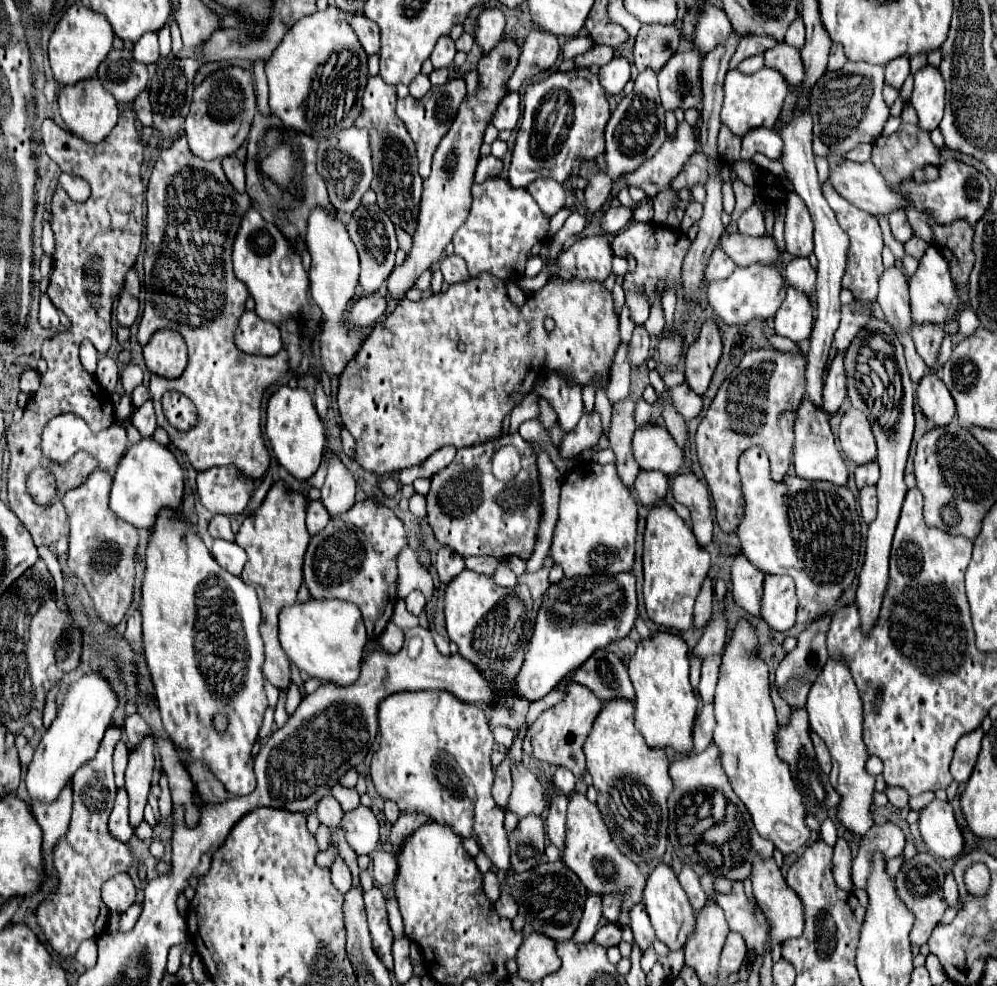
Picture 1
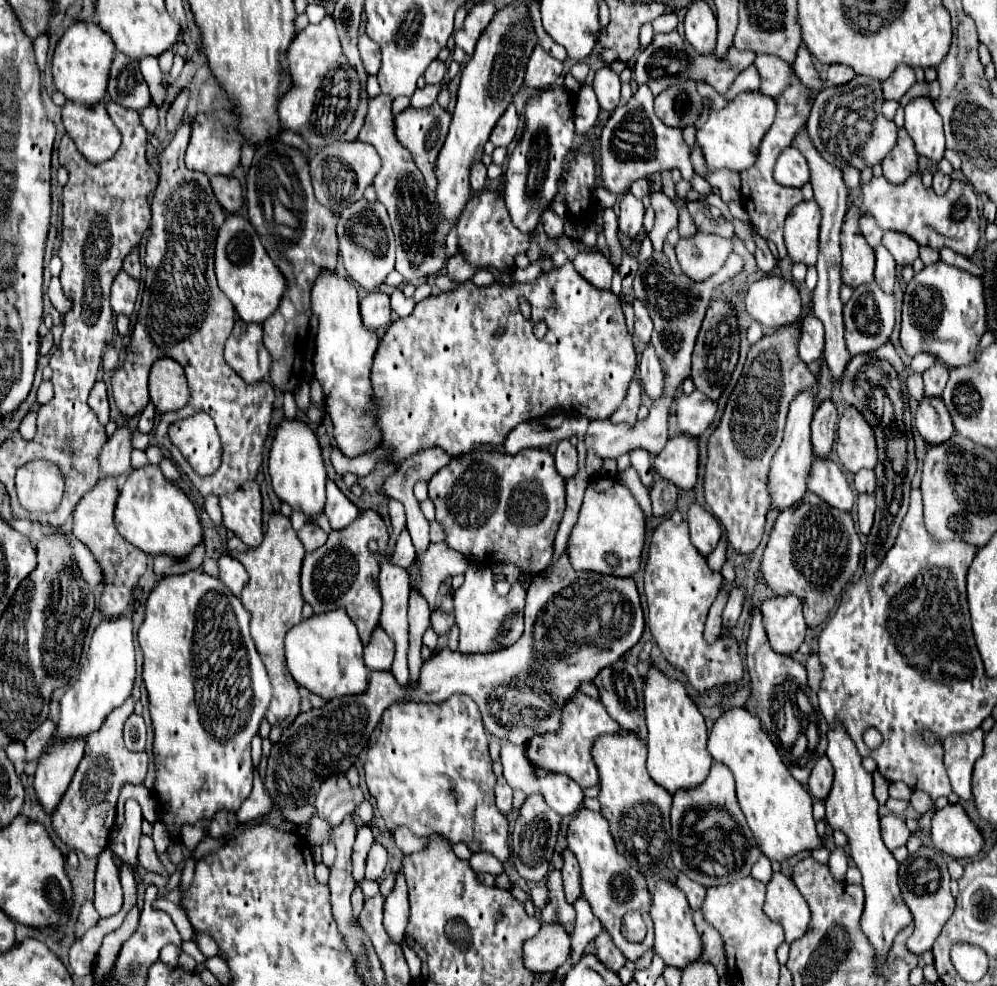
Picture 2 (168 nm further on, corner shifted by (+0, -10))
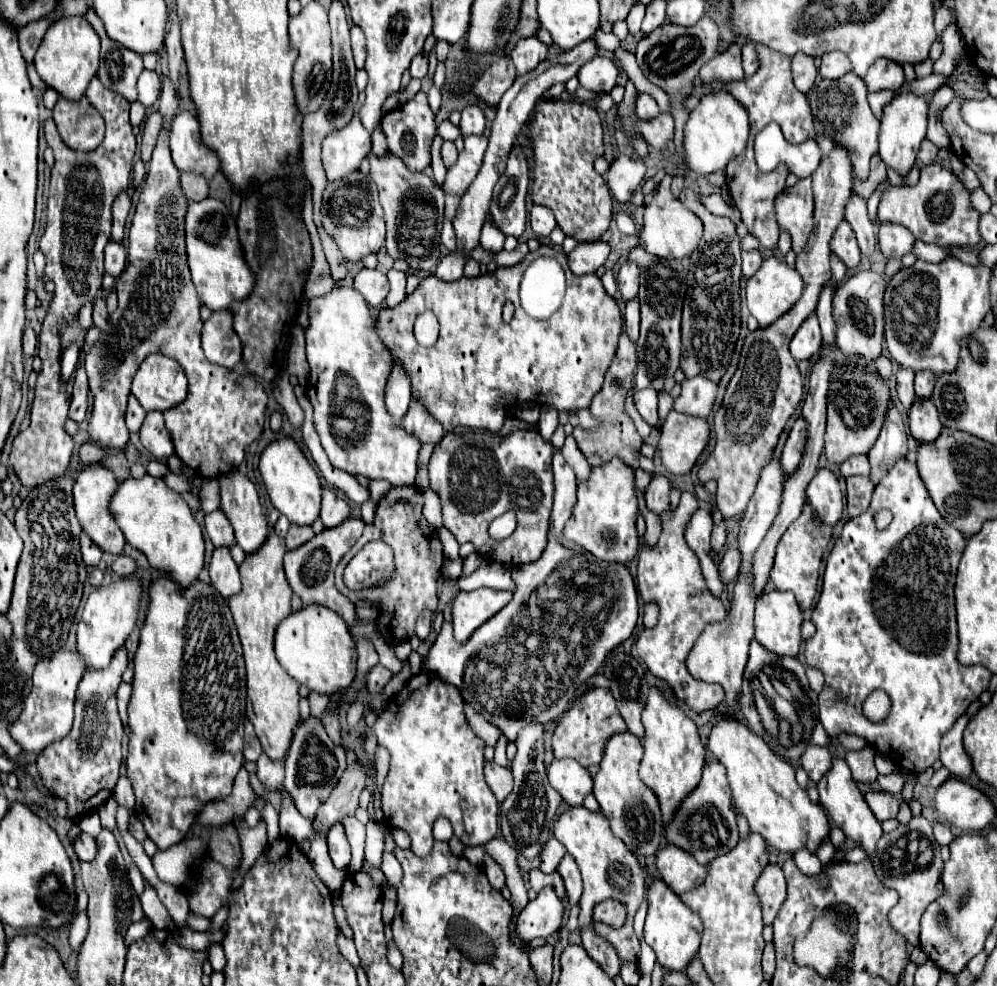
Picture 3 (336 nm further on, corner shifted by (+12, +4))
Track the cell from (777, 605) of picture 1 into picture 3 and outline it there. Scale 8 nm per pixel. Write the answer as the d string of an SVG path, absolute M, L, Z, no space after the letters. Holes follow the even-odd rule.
M766 589L756 601L756 641L776 653L796 657L800 651L802 611L794 593Z

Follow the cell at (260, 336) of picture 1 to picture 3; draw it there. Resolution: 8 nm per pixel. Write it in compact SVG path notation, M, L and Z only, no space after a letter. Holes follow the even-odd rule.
M216 311L202 329L202 349L210 363L222 367L236 367L242 361L242 343L234 331L234 315Z

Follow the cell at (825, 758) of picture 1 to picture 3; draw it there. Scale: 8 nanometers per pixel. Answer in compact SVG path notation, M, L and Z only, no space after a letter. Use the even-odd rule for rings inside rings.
M808 747L804 753L802 753L802 757L800 757L800 765L802 765L802 769L808 773L808 777L814 781L814 783L818 783L824 775L826 775L826 771L830 769L830 765L832 765L832 755L830 755L830 751L826 749L826 747Z

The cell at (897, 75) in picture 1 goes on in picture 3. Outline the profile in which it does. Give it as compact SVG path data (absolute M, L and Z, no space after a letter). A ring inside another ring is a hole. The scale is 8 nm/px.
M878 59L868 69L868 75L864 77L868 91L880 91L880 89L892 89L896 91L904 83L904 71L902 65L890 59Z

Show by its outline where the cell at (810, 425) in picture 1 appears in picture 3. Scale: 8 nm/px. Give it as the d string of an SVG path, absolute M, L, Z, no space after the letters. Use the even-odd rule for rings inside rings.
M818 469L806 487L808 501L818 513L818 519L834 525L842 517L842 493L836 475L830 469Z

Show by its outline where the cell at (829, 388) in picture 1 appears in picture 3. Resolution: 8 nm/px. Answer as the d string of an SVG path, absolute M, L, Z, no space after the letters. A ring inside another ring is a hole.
M800 415L786 439L786 445L782 449L782 467L786 471L786 475L792 475L794 469L798 467L800 459L802 459L802 451L806 445L806 421Z

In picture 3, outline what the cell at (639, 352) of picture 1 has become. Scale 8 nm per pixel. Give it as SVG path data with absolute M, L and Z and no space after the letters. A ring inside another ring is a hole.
M624 261L618 269L616 281L618 281L618 289L624 301L632 301L638 295L638 267L634 263Z

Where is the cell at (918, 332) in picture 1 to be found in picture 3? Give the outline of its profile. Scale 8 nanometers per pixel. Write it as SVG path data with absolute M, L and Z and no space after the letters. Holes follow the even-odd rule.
M916 373L916 381L914 381L914 389L916 389L916 397L930 397L932 389L934 389L934 373Z

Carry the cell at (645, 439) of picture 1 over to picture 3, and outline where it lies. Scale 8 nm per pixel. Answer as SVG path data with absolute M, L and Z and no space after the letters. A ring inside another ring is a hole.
M670 411L658 433L658 453L662 465L672 475L686 475L710 439L706 419Z

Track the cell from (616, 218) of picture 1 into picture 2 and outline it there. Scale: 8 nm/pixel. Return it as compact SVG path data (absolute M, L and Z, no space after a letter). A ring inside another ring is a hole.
M630 191L620 197L618 203L618 231L624 237L636 237L642 233L644 205Z

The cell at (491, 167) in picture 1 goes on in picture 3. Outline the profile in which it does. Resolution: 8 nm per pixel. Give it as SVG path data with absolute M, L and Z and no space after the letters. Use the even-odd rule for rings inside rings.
M444 141L444 145L442 145L442 159L444 159L446 167L452 167L456 163L458 149L456 149L456 145L452 141Z

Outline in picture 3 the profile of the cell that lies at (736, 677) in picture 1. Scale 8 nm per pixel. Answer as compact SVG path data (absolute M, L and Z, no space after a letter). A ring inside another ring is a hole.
M722 717L712 727L712 731L708 735L708 751L712 755L716 755L716 759L726 767L728 783L730 783L730 789L732 789L732 809L746 817L752 833L762 835L762 839L768 845L772 845L774 849L784 851L784 853L794 853L802 847L816 853L818 845L828 837L828 831L830 831L828 817L826 817L826 813L820 805L810 803L808 793L796 783L794 767L788 761L774 755L770 751L770 747L762 741L762 737L758 737L746 723L732 719L732 717Z

